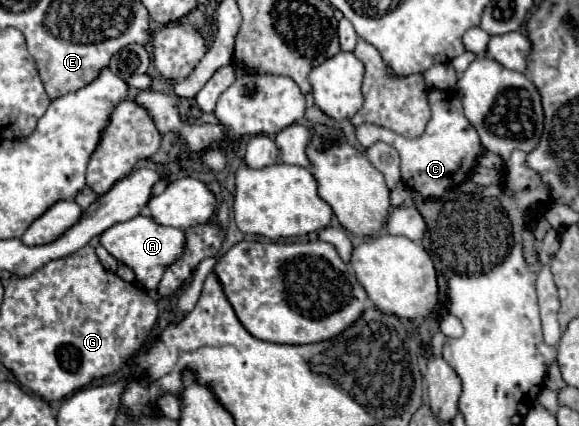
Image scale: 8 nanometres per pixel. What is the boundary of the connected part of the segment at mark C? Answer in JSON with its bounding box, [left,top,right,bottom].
[357,90,483,196]

